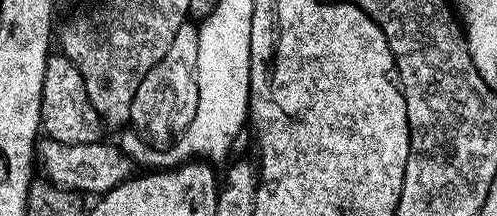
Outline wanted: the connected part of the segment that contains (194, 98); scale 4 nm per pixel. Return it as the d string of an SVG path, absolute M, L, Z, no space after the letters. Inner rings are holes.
M187 21L176 29L168 53L160 57L158 64L140 81L136 97L132 97L130 123L144 138L158 149L173 144L179 135L183 135L196 117L198 104L198 86L196 85L196 57L198 56L198 27Z

